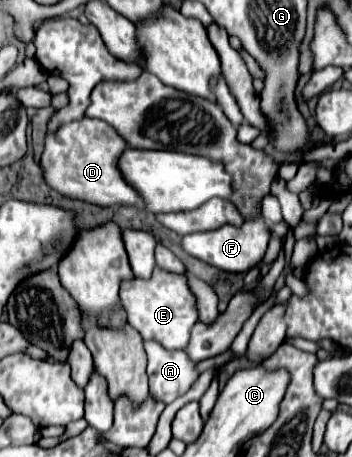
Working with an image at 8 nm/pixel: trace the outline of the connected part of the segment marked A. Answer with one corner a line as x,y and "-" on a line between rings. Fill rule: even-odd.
144,341
148,355
150,393
162,403
172,403
184,395
200,377
198,363
190,361
184,351
168,351
154,341

